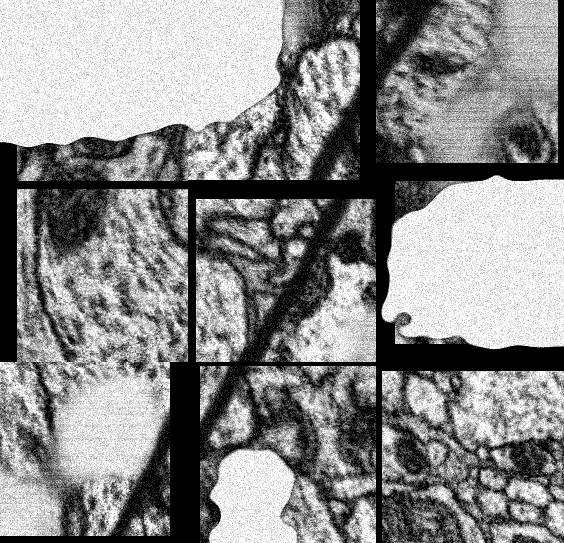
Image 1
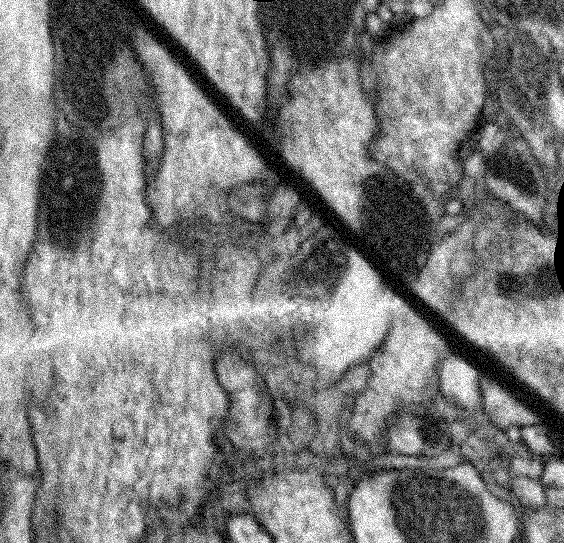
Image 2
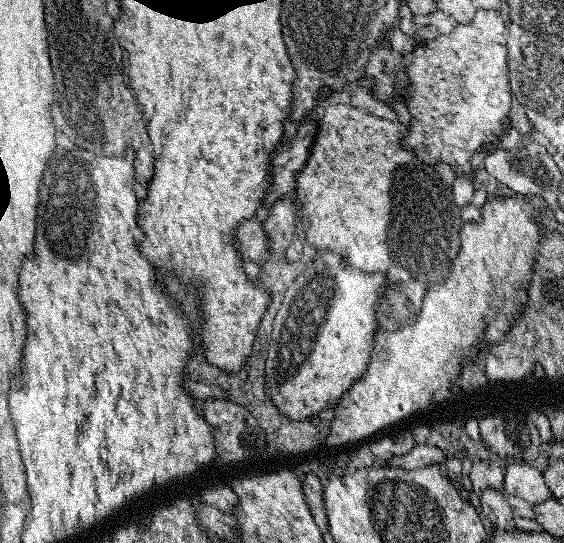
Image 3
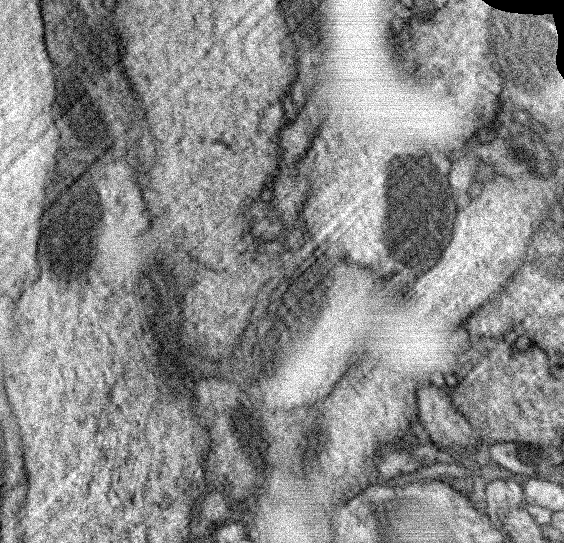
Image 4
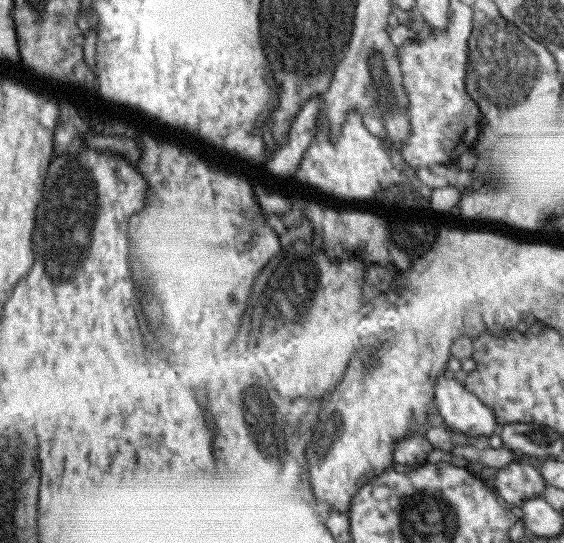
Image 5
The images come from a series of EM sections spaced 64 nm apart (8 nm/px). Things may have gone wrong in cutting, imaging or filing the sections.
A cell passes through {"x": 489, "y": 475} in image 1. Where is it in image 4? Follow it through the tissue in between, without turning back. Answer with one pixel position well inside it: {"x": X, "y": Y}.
{"x": 500, "y": 495}

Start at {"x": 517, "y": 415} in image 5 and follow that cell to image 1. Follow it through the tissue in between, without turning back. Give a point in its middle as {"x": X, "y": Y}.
{"x": 519, "y": 391}

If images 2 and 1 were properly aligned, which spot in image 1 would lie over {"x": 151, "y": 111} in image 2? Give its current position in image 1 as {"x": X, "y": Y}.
{"x": 170, "y": 150}

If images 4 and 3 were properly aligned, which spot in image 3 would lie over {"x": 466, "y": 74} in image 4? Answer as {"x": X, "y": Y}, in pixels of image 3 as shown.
{"x": 475, "y": 95}

